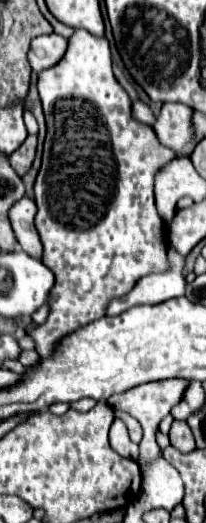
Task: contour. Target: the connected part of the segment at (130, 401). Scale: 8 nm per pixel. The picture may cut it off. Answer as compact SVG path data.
M164 379L164 381L156 381L156 383L144 383L140 387L132 387L124 393L118 393L118 395L112 395L108 399L108 405L114 407L114 409L120 409L124 413L130 413L134 419L140 421L142 429L144 429L144 439L140 443L140 457L138 457L138 463L140 467L144 469L146 463L150 463L152 459L160 457L160 447L156 443L156 431L160 427L160 421L170 413L170 409L180 403L180 399L184 397L184 391L188 387L188 379Z

